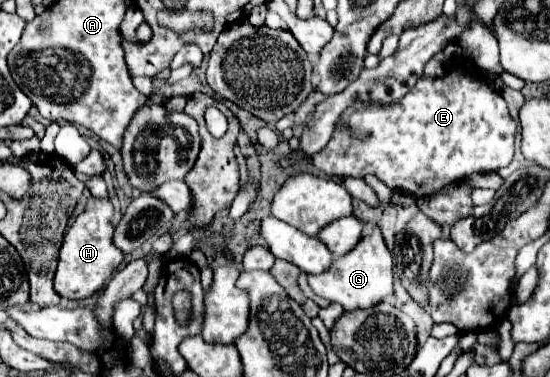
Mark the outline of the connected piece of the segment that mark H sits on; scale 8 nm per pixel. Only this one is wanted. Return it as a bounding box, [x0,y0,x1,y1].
[55,197,123,299]

